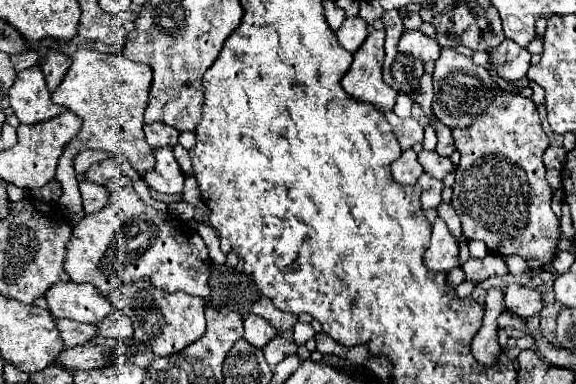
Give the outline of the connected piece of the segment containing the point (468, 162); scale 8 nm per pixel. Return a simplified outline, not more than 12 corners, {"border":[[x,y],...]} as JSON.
{"border":[[533,100],[453,130],[453,208],[491,254],[551,264],[559,218]]}

